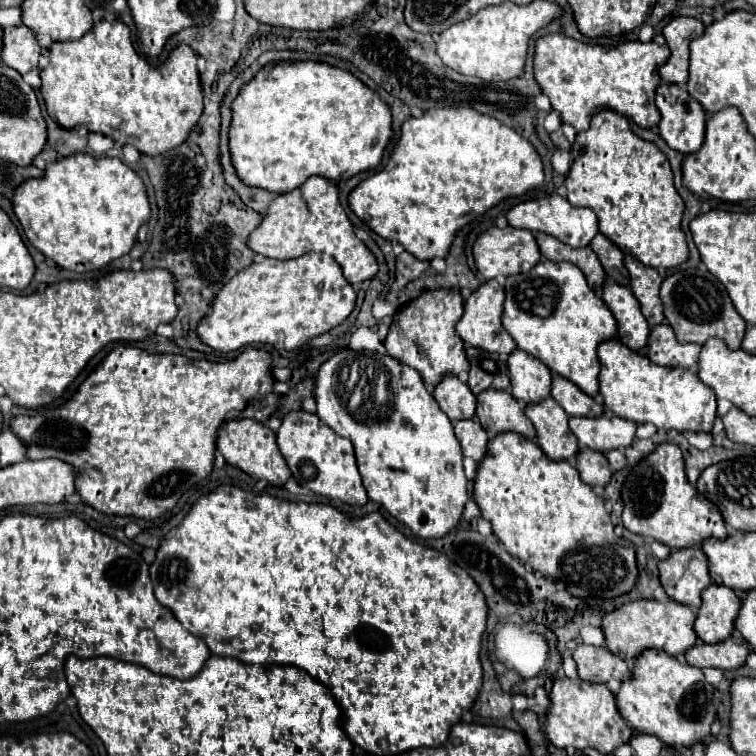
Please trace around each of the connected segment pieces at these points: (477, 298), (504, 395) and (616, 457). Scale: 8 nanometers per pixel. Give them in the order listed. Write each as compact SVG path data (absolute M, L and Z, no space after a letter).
M488 280L484 282L476 292L470 294L468 300L464 300L464 316L460 318L460 322L456 324L456 332L460 334L460 338L474 346L474 348L482 348L486 352L496 352L496 354L506 354L514 352L516 344L514 338L502 328L502 300L504 300L504 288L500 280Z
M486 390L486 392L478 394L476 418L480 420L482 428L488 432L490 438L494 438L502 432L516 432L530 440L536 438L534 426L530 424L528 416L524 414L524 408L508 392Z
M606 452L606 458L608 458L608 462L610 462L610 466L614 468L614 470L624 470L626 468L626 464L628 464L628 460L626 460L626 456L624 456L624 452Z

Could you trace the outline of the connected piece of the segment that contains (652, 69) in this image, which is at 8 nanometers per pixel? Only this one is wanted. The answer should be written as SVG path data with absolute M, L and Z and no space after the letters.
M546 34L536 40L534 74L542 92L550 98L552 108L578 132L586 130L594 112L600 112L602 108L610 108L642 128L654 128L660 120L660 112L654 104L656 88L660 84L658 68L666 62L668 54L670 48L656 42L634 40L618 46L600 46L564 34Z

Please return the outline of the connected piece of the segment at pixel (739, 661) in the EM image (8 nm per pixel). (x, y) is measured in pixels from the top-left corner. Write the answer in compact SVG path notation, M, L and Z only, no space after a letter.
M734 630L732 638L720 644L696 644L684 656L696 668L718 668L718 670L736 670L746 664L750 646L744 636Z

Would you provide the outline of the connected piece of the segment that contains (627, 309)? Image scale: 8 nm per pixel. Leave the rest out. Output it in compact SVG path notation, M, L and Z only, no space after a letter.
M608 278L602 288L602 300L608 304L618 322L620 342L636 352L644 350L648 344L650 326L646 324L646 318L642 316L634 294L626 286L620 286Z

